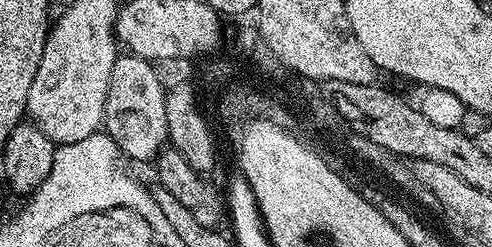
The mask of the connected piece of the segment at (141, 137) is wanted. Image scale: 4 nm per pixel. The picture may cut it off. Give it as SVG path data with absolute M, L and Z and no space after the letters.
M133 54L119 55L112 66L112 82L108 86L108 102L104 102L104 131L131 161L153 161L168 144L166 117L167 89L151 61Z

